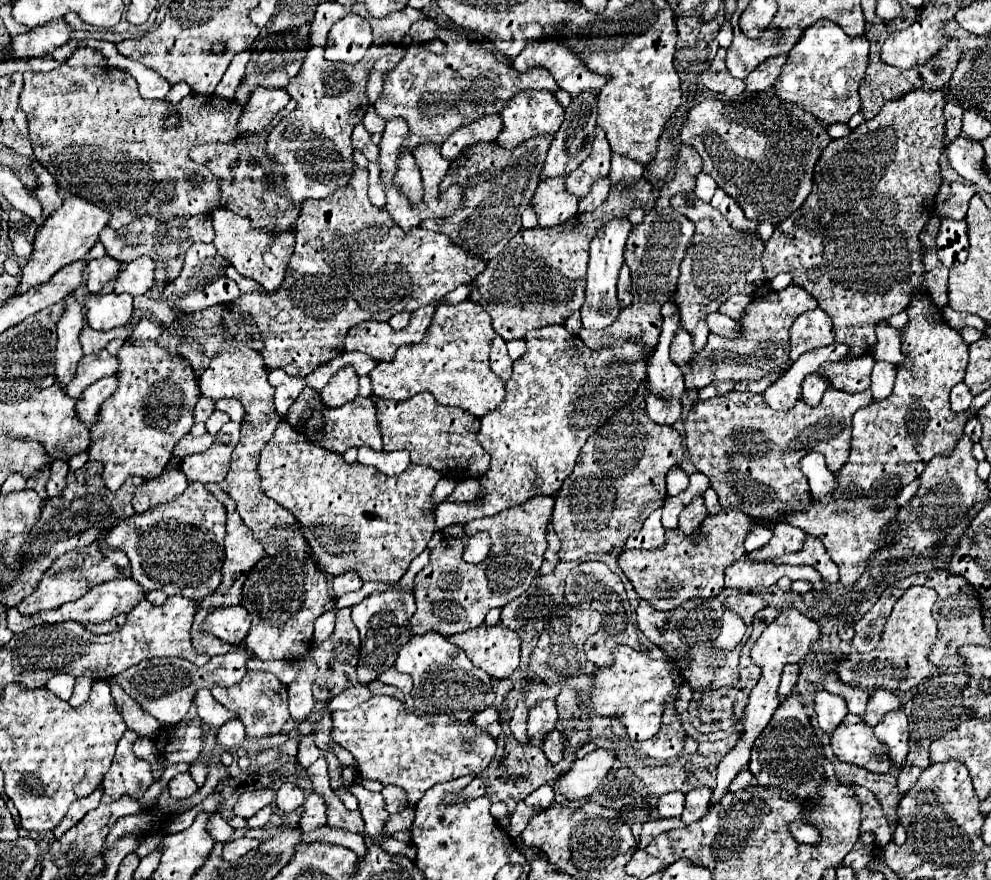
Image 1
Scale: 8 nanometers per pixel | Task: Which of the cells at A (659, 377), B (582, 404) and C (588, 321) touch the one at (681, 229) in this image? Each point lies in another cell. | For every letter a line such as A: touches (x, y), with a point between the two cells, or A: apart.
A: touches (658, 336)
B: touches (612, 342)
C: touches (605, 327)

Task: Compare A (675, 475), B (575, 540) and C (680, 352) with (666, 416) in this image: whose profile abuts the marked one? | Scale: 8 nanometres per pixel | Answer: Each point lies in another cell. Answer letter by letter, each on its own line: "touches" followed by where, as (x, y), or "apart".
A: apart
B: touches (649, 417)
C: apart

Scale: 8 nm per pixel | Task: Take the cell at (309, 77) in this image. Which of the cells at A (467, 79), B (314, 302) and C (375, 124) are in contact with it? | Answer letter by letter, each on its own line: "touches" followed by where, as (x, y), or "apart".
A: touches (415, 21)
B: touches (333, 191)
C: touches (365, 114)

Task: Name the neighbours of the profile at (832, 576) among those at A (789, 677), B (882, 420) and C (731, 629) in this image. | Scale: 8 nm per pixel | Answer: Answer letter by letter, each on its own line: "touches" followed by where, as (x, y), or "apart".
A: apart
B: touches (828, 554)
C: apart

